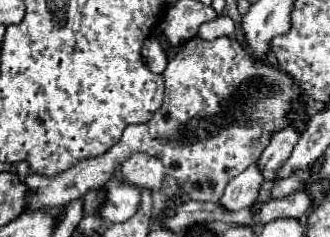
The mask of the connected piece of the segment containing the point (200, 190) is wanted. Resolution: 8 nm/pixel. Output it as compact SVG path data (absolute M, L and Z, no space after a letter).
M189 39L169 61L163 77L165 99L161 109L147 123L129 125L119 143L105 155L83 159L51 179L37 173L29 175L25 179L31 189L27 195L27 211L65 207L89 189L103 187L113 177L115 167L139 151L161 159L167 175L177 181L189 199L219 201L225 185L259 159L275 131L289 125L305 131L305 123L309 123L309 117L303 113L297 119L287 119L293 113L293 101L301 101L303 97L303 91L293 89L299 87L297 81L289 73L255 59L237 39Z

